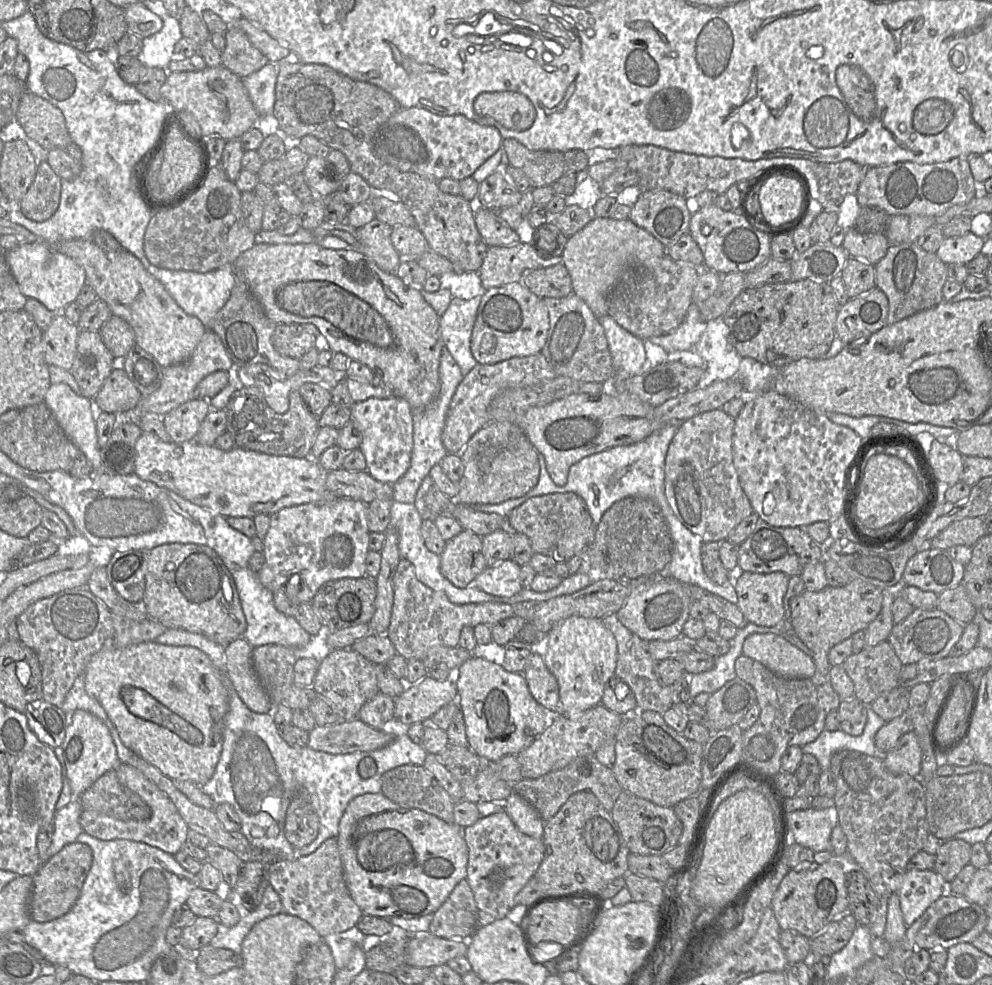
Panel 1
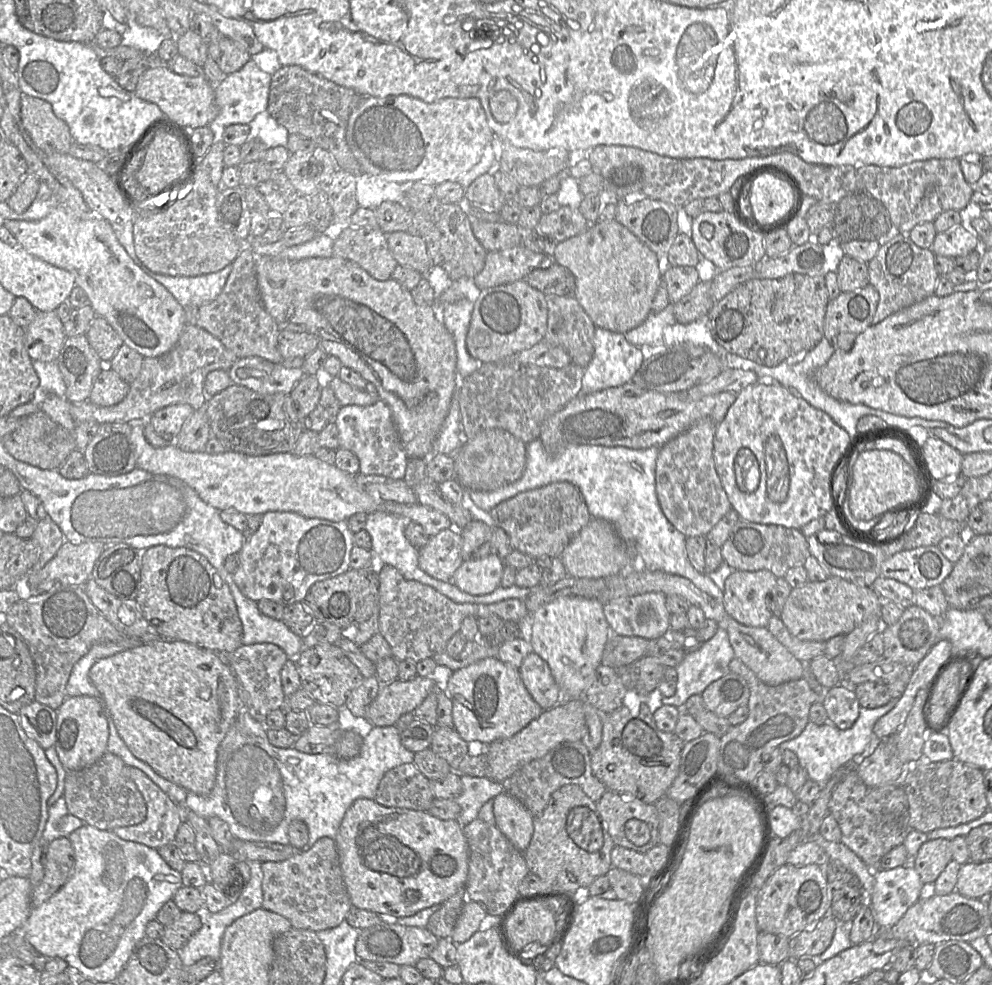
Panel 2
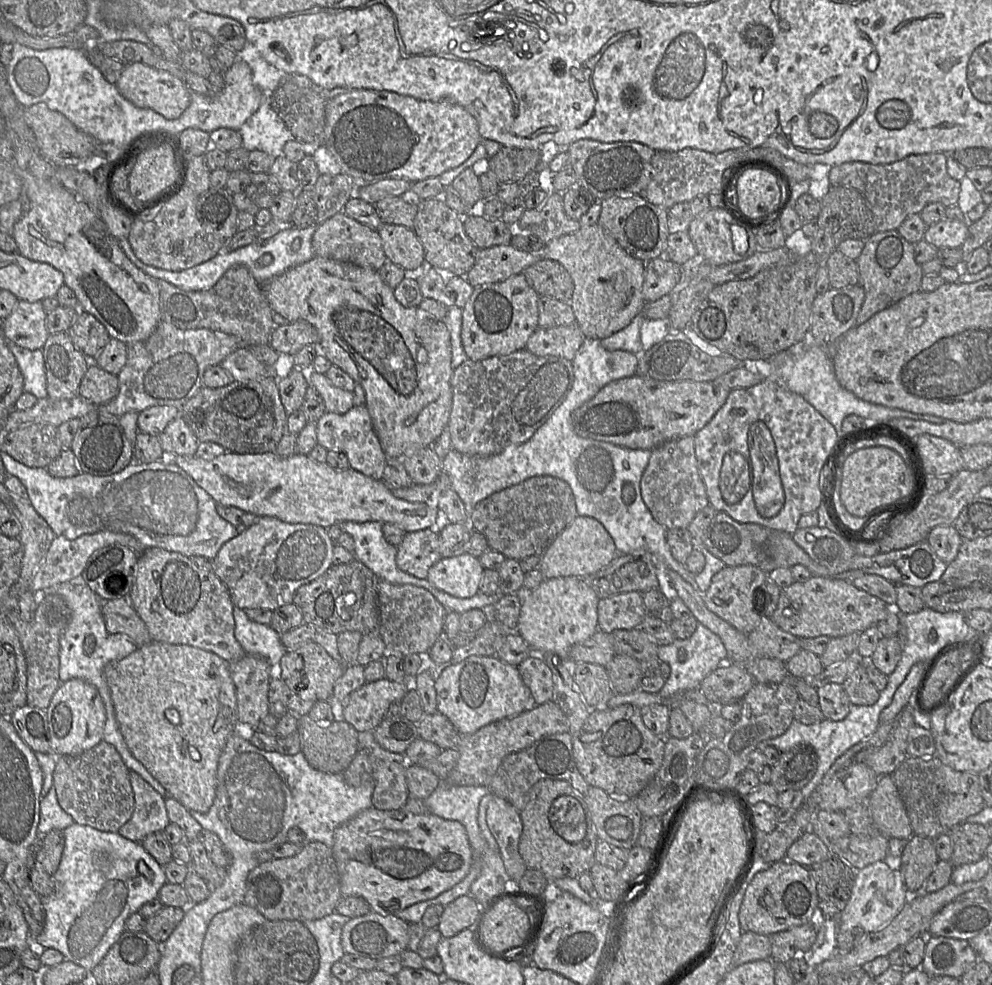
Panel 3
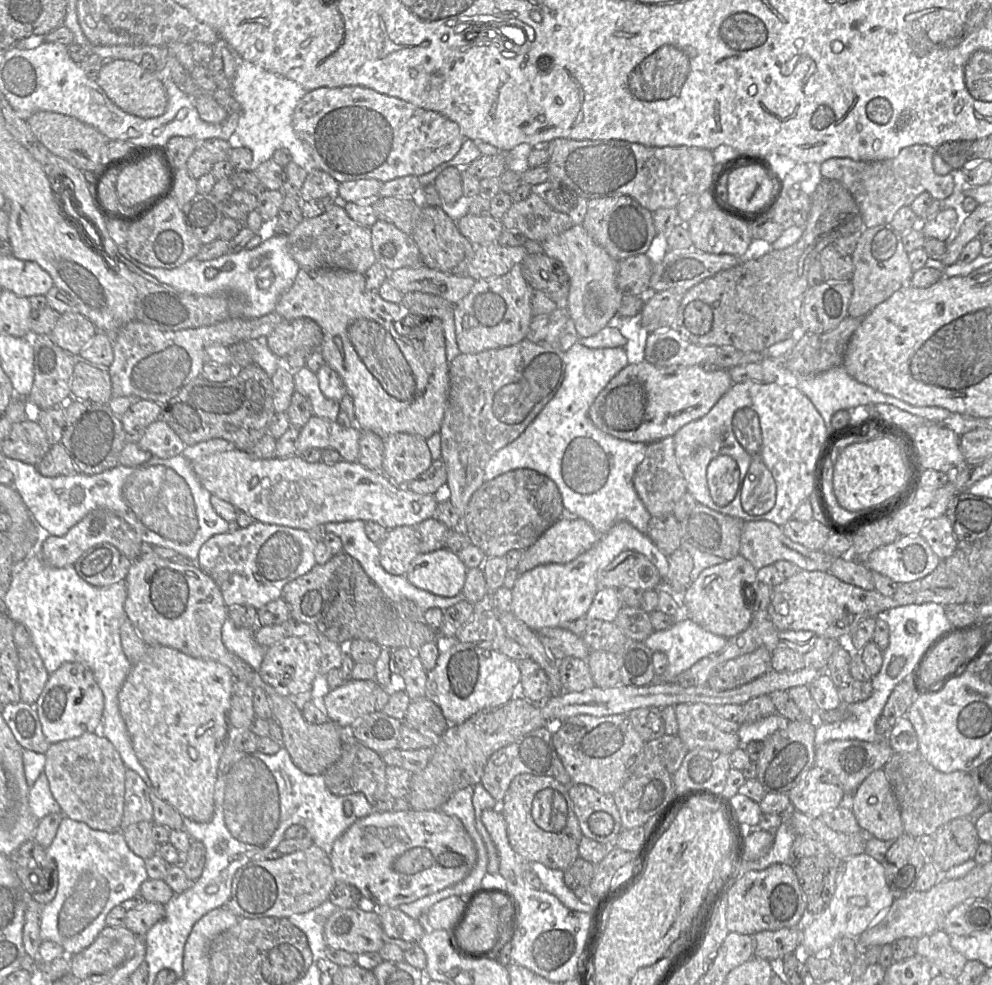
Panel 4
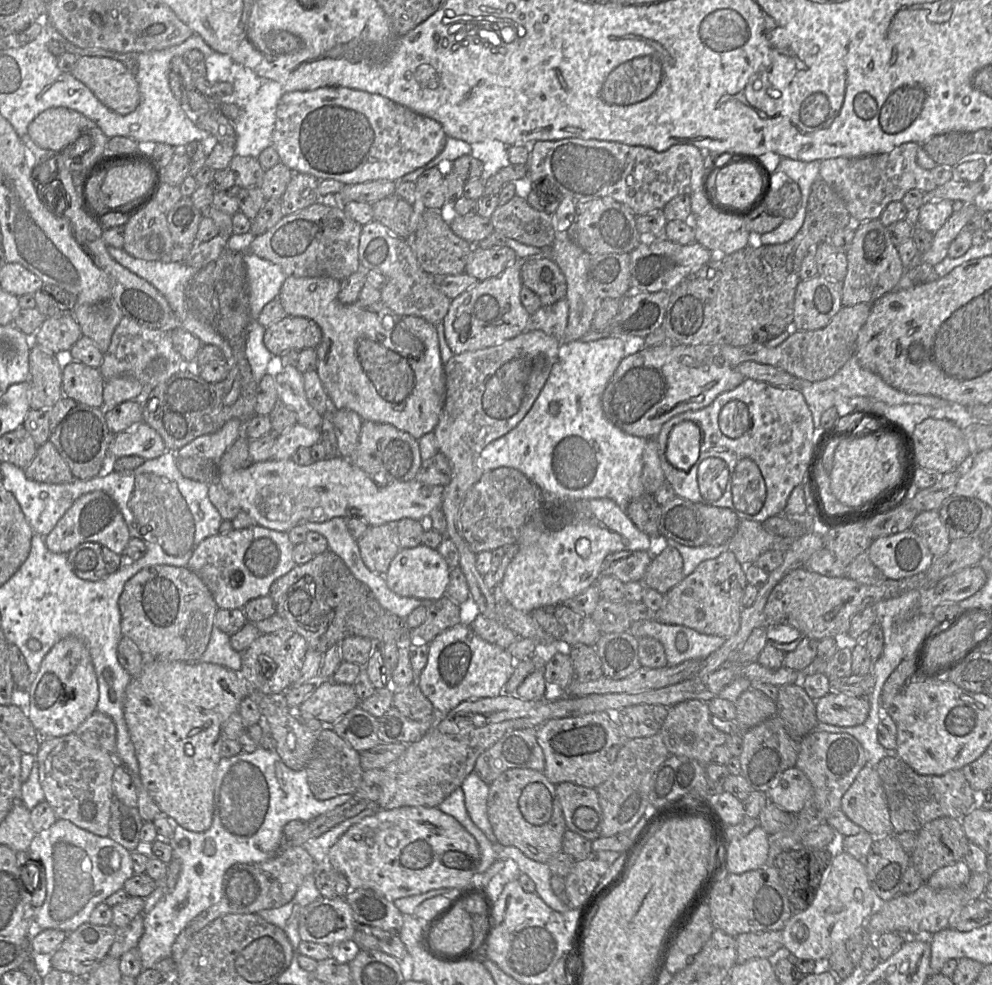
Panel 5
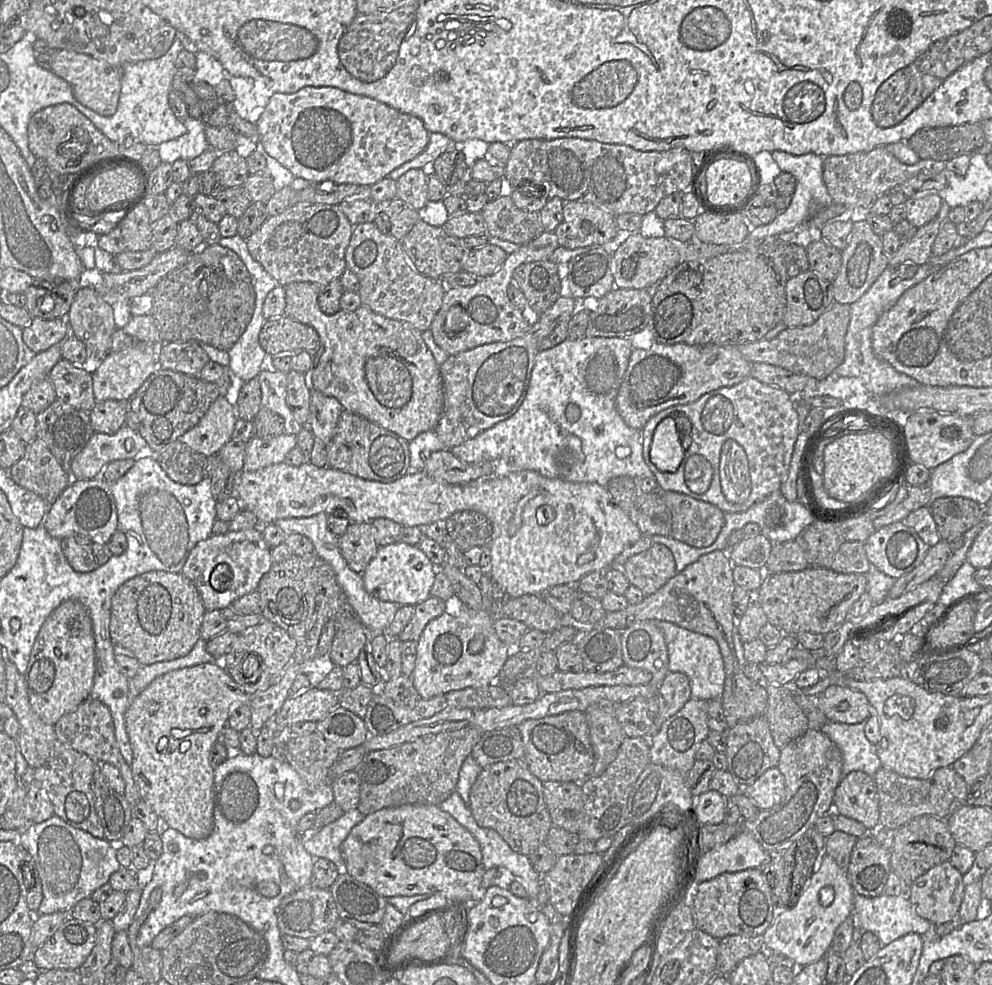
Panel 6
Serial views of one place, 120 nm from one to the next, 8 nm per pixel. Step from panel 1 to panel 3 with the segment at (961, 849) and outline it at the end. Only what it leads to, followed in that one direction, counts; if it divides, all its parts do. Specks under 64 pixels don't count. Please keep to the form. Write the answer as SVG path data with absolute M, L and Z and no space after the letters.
M912 836L906 841L899 871L910 895L923 893L923 886L938 861L932 839Z

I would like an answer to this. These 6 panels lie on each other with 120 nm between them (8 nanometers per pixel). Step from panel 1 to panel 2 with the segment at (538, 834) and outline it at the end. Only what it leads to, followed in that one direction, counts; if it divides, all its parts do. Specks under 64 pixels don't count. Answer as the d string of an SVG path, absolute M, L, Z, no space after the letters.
M507 793L493 799L495 825L503 835L524 852L529 846L534 831L534 816L517 799Z

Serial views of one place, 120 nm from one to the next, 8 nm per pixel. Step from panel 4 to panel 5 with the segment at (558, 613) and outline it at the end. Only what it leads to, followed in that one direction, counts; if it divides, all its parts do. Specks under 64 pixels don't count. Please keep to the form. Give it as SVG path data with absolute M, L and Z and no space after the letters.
M547 498L522 527L516 542L517 553L506 568L499 584L508 602L517 610L531 613L534 609L564 604L596 583L604 559L620 551L646 551L651 558L650 537L639 530L614 501L607 498L562 500Z

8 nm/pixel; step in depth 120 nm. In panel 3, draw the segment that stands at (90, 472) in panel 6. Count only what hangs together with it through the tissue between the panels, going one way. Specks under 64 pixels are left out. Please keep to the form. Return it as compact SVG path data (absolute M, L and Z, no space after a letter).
M181 416L172 420L158 438L168 456L193 456L200 443Z

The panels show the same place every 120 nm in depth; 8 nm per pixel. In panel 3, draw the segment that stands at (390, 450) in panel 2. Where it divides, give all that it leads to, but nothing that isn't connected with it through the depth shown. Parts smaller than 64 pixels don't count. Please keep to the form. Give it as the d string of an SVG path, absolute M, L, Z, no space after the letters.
M365 404L354 406L344 414L326 412L317 421L316 426L317 445L324 447L327 451L344 453L348 458L350 468L370 478L382 480L387 456L374 431Z

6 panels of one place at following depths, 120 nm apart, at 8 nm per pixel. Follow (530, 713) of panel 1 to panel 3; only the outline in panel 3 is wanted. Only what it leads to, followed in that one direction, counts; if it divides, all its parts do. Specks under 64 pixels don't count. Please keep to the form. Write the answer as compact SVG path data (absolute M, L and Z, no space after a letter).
M470 656L458 664L449 663L434 682L438 711L449 719L461 736L472 734L491 722L519 715L535 705L518 668L503 662L497 656Z

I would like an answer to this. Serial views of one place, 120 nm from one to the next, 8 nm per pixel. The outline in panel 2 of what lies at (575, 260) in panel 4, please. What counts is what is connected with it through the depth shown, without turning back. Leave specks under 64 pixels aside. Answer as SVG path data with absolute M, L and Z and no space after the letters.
M615 219L591 223L584 232L558 242L551 258L572 273L574 298L594 326L612 332L625 334L641 325L662 283L663 257Z

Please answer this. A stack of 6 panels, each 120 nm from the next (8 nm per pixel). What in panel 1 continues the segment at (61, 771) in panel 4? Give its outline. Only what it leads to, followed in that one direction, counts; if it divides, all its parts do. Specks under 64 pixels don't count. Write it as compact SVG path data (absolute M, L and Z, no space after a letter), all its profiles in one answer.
M116 769L98 778L78 800L83 810L96 811L122 821L144 821L151 816L147 803L119 782Z

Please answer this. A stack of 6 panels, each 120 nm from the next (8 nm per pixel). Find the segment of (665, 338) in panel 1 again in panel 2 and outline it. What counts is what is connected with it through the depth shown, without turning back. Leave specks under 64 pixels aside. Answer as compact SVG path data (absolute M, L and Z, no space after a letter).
M670 304L661 312L650 312L641 325L628 331L624 336L630 344L637 347L649 345L665 348L663 330L666 326L675 323L673 304Z

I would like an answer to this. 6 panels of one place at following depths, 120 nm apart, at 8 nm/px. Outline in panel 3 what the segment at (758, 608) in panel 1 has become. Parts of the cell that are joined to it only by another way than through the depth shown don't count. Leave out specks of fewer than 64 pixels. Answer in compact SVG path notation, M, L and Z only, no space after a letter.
M726 565L712 577L709 588L702 593L705 606L708 610L725 620L736 630L748 634L758 626L761 619L761 616L754 611L754 591L767 579L767 574L756 566Z

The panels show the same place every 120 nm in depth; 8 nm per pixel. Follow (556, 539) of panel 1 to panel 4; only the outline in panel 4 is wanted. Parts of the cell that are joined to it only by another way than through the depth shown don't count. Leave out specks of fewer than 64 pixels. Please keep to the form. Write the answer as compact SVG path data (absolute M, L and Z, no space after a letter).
M516 469L484 482L472 495L462 530L487 557L504 557L511 550L527 550L561 520L565 507L557 485L531 469Z

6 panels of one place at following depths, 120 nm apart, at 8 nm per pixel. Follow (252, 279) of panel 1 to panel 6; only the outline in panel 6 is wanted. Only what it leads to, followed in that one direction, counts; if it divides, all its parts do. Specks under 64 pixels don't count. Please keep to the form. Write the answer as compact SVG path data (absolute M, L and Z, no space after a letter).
M290 283L285 287L285 315L316 330L319 346L307 374L311 389L337 399L345 410L389 430L406 441L434 430L443 411L440 366L422 339L422 332L407 322L387 318L366 306L327 315L318 305L320 285Z

